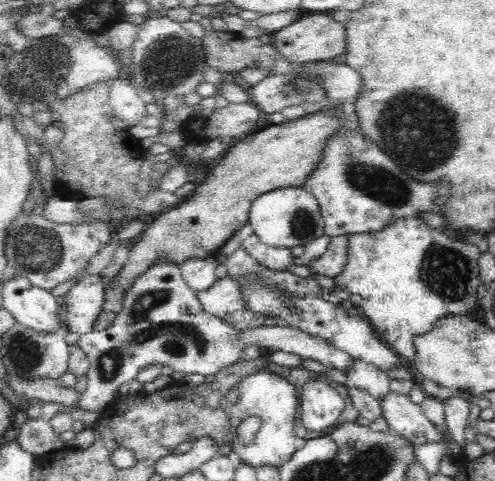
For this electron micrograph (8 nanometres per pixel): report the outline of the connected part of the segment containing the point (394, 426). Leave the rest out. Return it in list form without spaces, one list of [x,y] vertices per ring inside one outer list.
[[[388,391],[381,400],[381,409],[390,430],[407,437],[416,446],[443,440],[420,405],[414,404],[407,394]]]

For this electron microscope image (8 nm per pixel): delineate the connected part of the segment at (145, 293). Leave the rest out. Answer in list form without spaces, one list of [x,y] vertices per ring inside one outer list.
[[[154,264],[148,272],[132,284],[123,298],[123,309],[116,315],[110,327],[106,332],[88,332],[80,337],[77,342],[79,348],[84,350],[85,356],[88,357],[89,369],[87,370],[87,387],[76,400],[74,406],[60,406],[56,402],[45,402],[41,411],[41,417],[44,421],[49,422],[58,411],[72,411],[75,408],[83,408],[91,411],[104,411],[108,404],[115,398],[115,392],[126,381],[136,379],[136,375],[142,368],[148,364],[159,364],[170,366],[174,371],[187,374],[208,374],[215,375],[224,367],[230,367],[242,356],[244,349],[248,346],[256,346],[262,349],[298,354],[302,358],[312,358],[321,362],[326,368],[338,368],[347,374],[348,368],[352,364],[352,356],[346,352],[332,347],[325,339],[314,337],[303,330],[291,326],[267,326],[262,325],[253,329],[239,330],[228,323],[223,318],[204,312],[196,293],[192,291],[184,281],[181,274],[181,268],[176,264]]]

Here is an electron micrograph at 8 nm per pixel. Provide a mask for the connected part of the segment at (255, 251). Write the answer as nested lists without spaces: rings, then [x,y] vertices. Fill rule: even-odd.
[[[256,234],[246,238],[241,246],[247,251],[247,254],[258,260],[258,263],[266,269],[285,271],[286,268],[294,265],[295,257],[290,248],[268,247],[257,239]]]

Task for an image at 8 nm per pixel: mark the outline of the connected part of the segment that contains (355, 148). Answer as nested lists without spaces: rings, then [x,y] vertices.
[[[343,127],[328,138],[324,144],[324,152],[316,168],[309,173],[303,187],[310,191],[318,200],[319,208],[324,219],[324,233],[329,237],[352,235],[353,233],[368,233],[369,231],[380,231],[386,226],[392,225],[394,221],[406,217],[418,217],[423,213],[440,214],[449,200],[448,181],[440,184],[422,183],[400,170],[382,150],[379,145],[356,131],[348,131]]]

